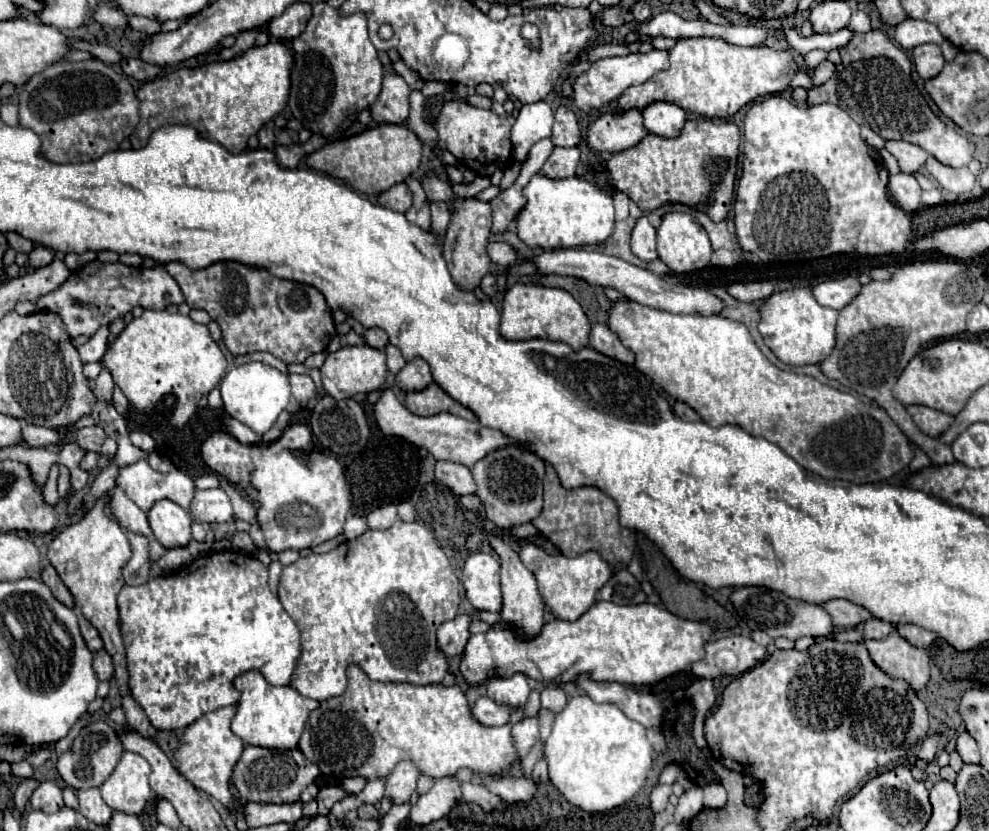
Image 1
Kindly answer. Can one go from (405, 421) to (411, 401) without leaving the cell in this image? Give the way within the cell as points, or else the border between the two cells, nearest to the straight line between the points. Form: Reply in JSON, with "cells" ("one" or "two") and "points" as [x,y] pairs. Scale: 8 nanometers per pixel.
{"cells":"two","points":[[404,403],[405,408],[417,416],[429,417],[441,412],[448,412],[455,416],[463,417],[465,420],[477,420]]}

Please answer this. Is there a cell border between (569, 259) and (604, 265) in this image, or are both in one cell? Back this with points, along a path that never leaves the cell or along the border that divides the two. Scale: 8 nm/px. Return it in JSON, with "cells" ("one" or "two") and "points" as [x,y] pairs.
{"cells":"one","points":[[587,260]]}

